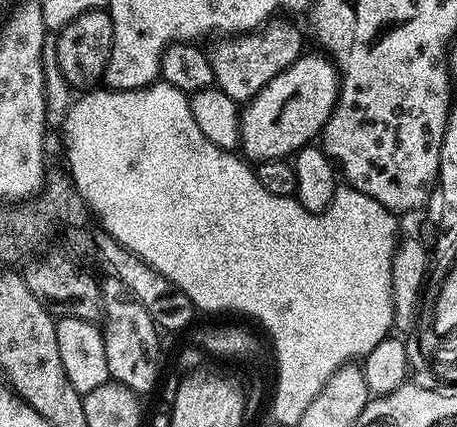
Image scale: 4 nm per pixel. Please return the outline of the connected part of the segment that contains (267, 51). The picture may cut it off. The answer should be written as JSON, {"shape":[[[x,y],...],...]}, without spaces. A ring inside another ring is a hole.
{"shape":[[[268,24],[263,27],[262,32],[248,32],[237,37],[233,46],[224,46],[220,55],[212,58],[212,67],[216,77],[216,86],[226,92],[237,104],[244,104],[251,100],[261,88],[268,85],[274,76],[278,76],[289,62],[296,61],[301,53],[300,34],[292,26],[272,26]]]}

